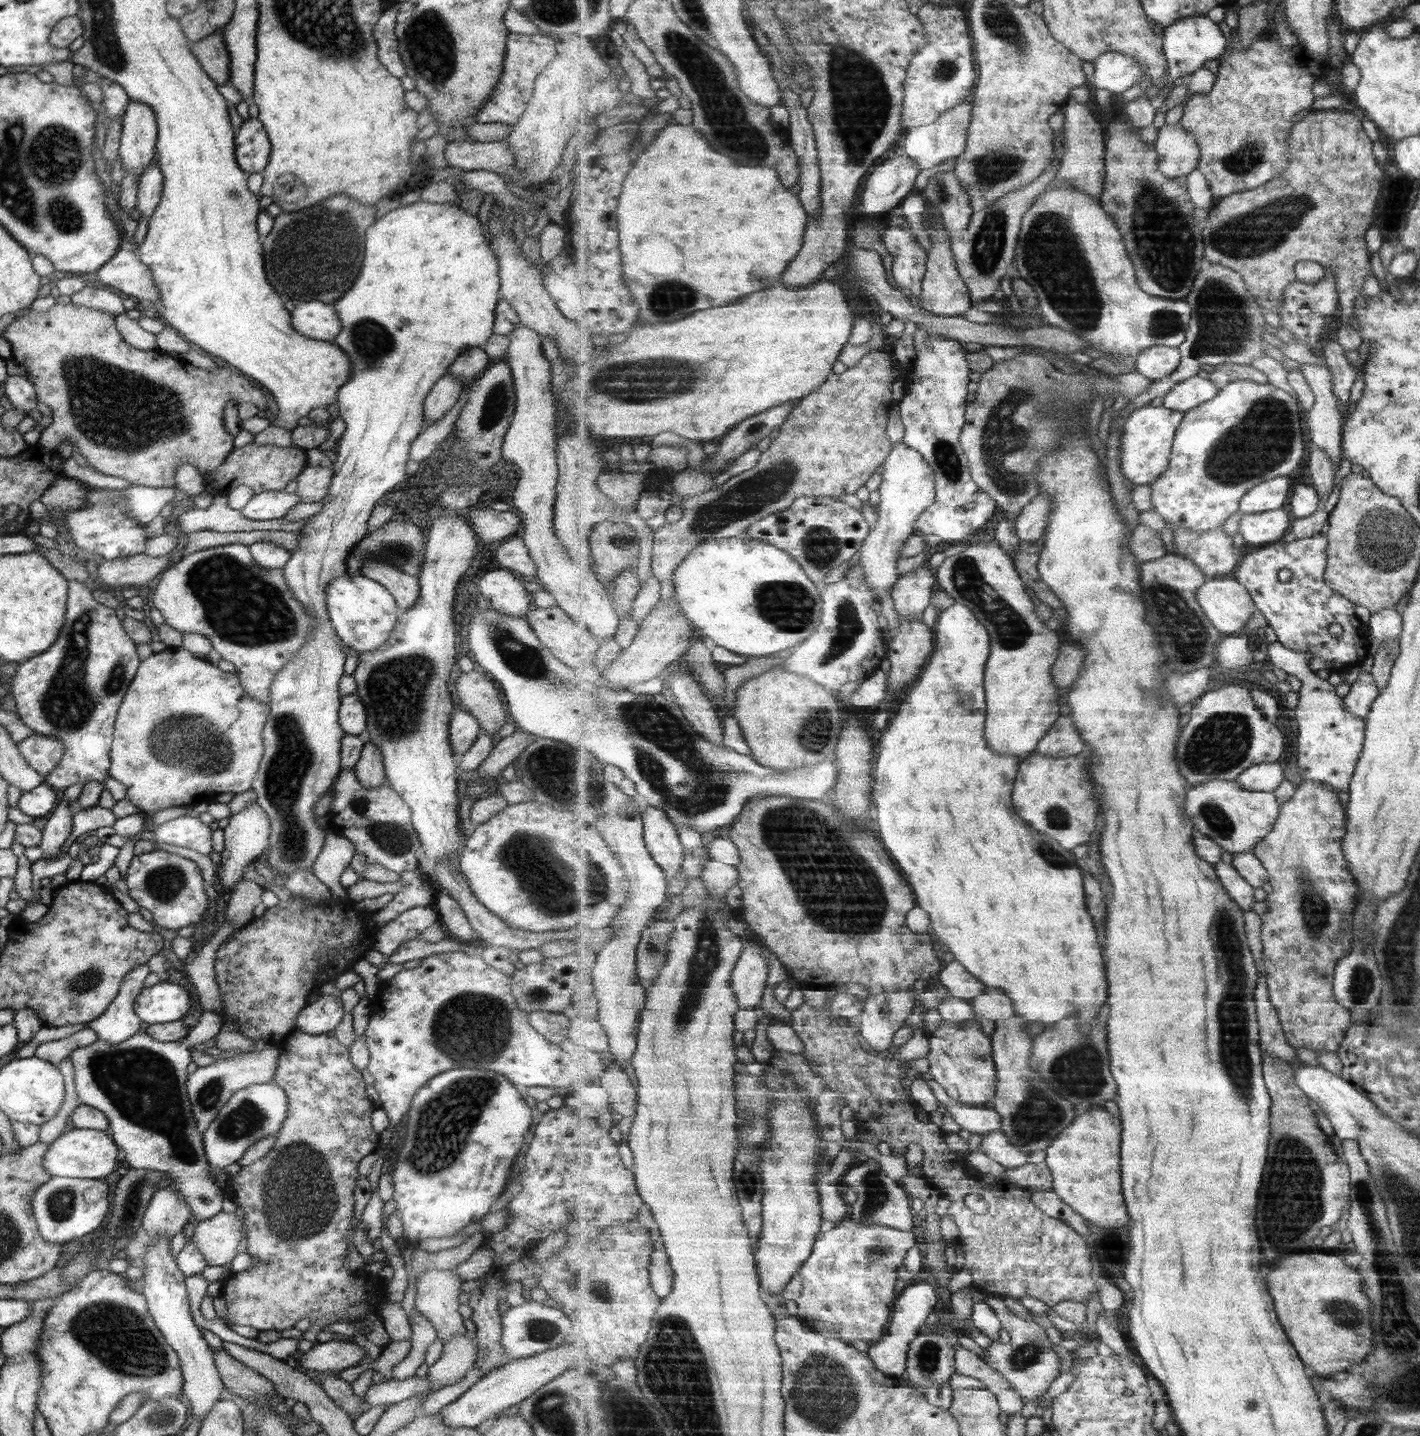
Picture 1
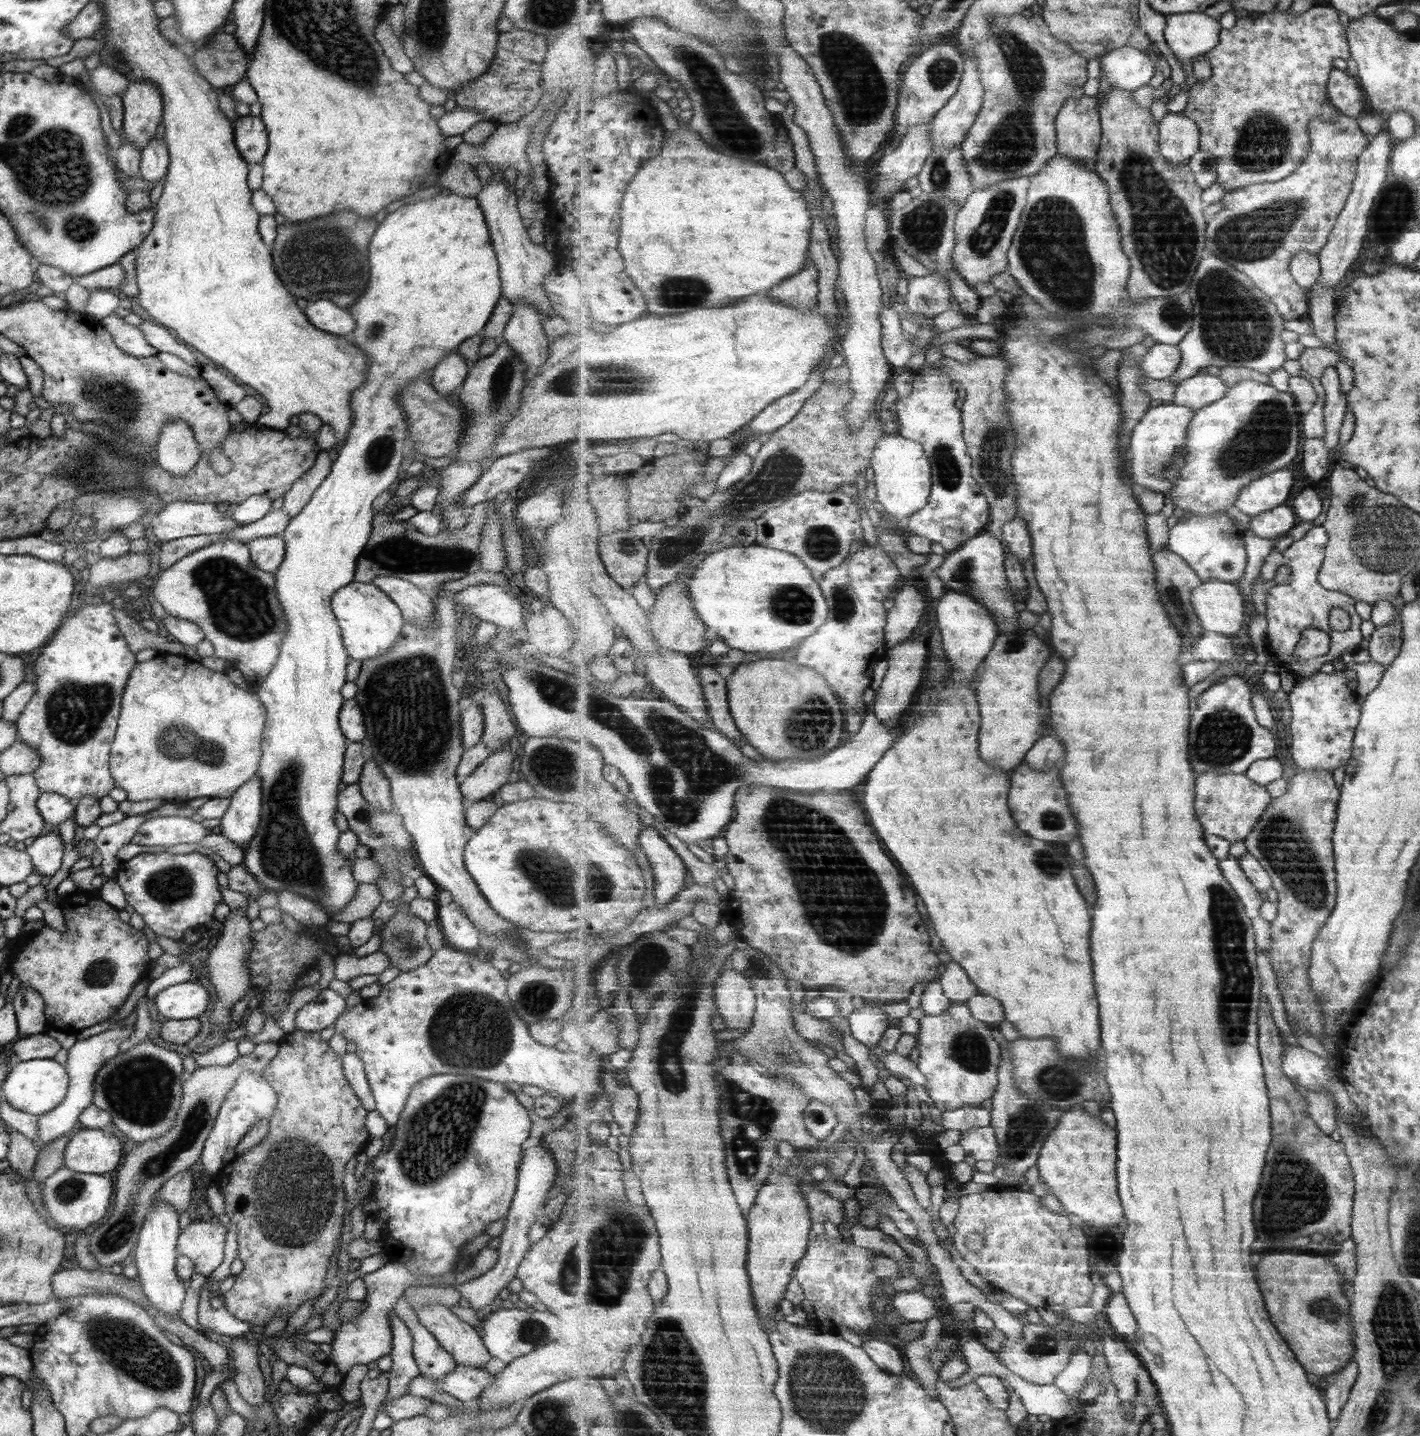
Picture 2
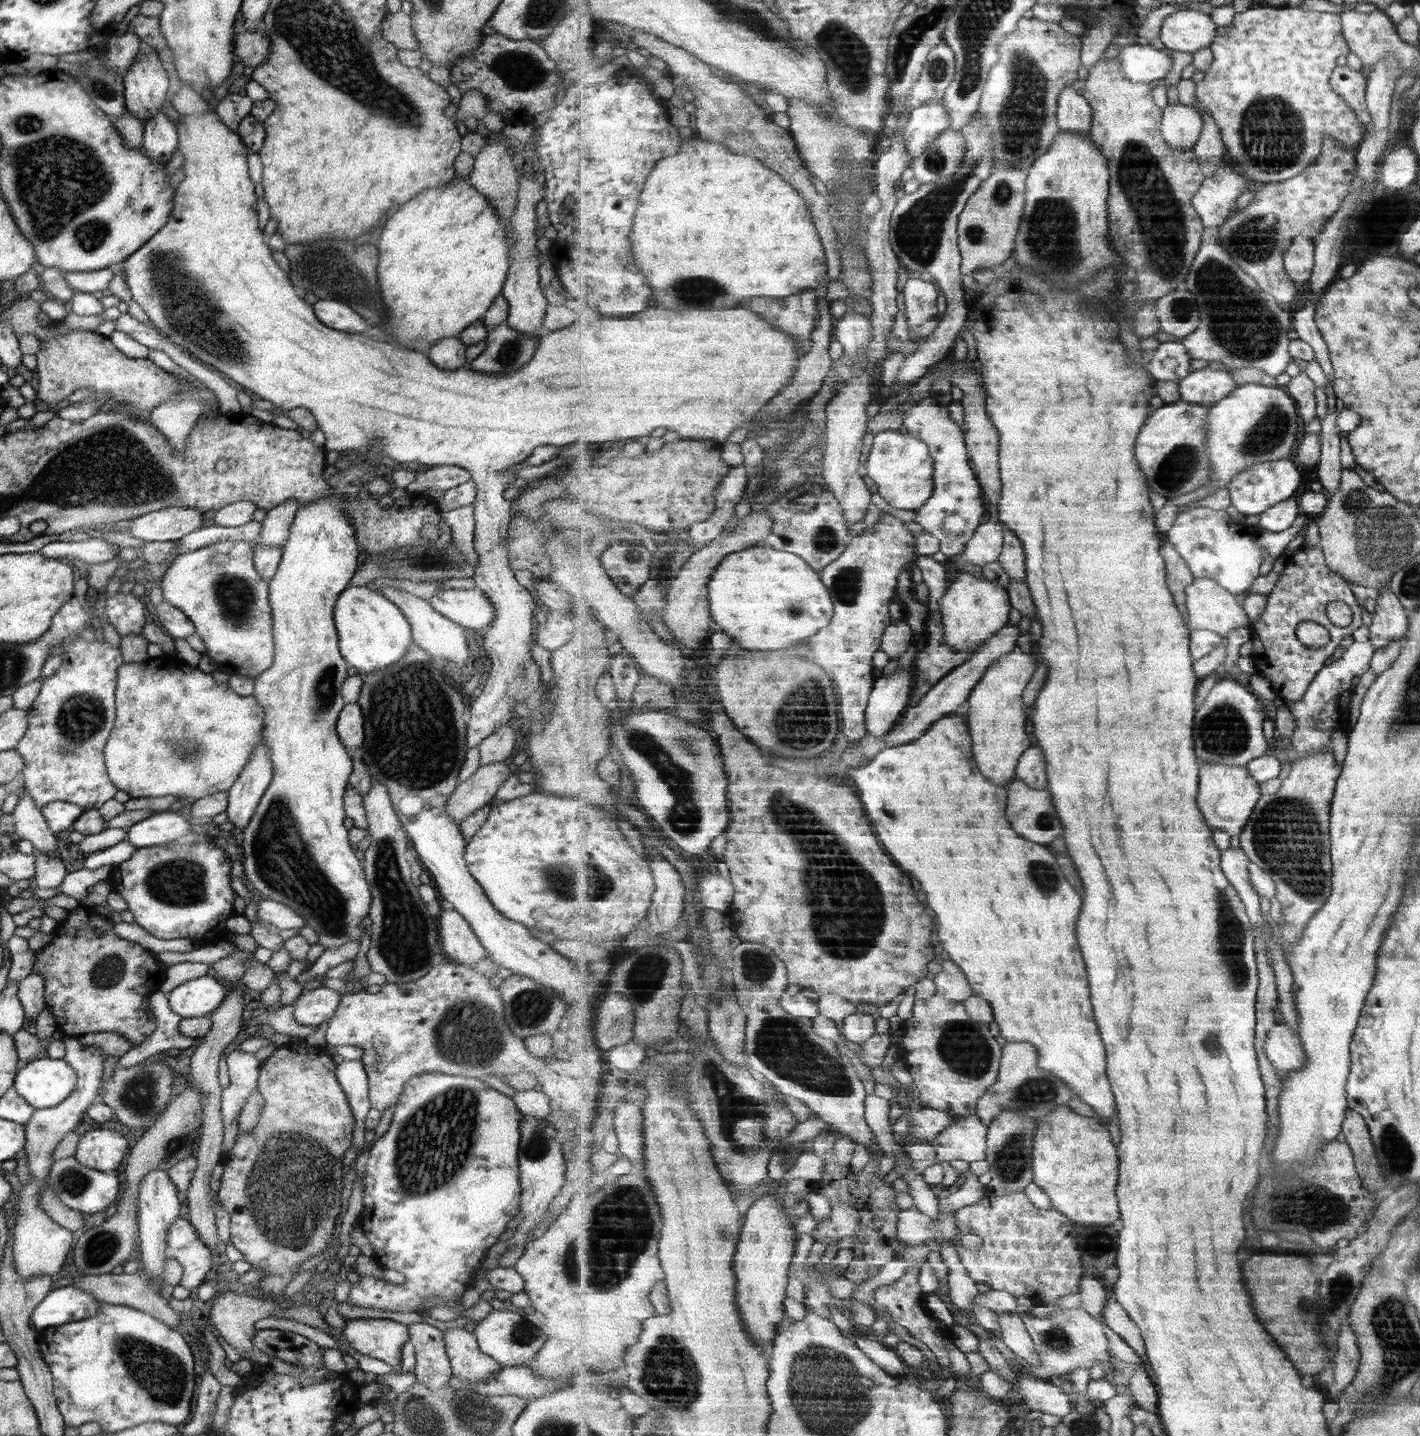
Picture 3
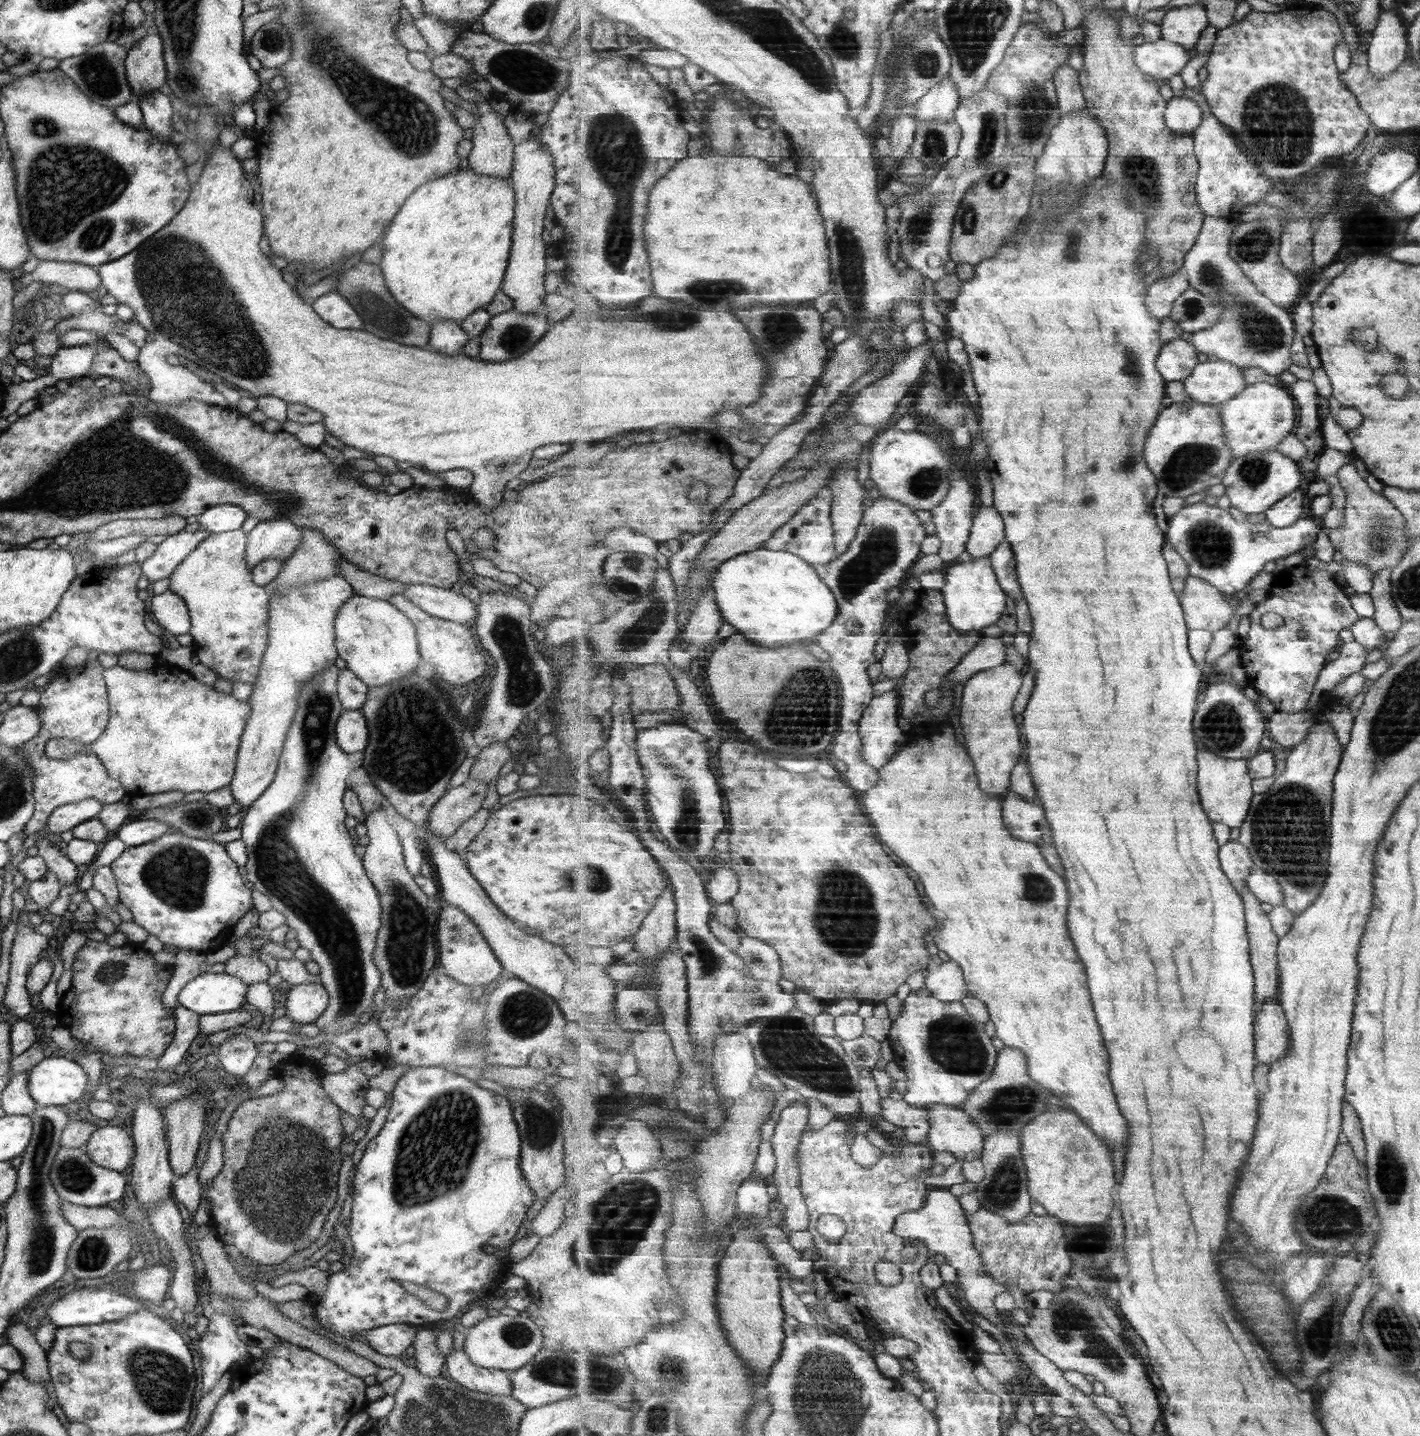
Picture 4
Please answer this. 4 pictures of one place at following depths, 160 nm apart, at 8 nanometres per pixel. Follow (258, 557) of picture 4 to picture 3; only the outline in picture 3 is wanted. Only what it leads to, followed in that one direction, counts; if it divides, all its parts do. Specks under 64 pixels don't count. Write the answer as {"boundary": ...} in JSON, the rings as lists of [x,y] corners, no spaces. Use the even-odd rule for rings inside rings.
{"boundary":[[[295,499],[284,500],[281,504],[269,509],[261,522],[262,530],[258,532],[258,539],[252,543],[252,546],[282,547],[297,509],[298,504]]]}

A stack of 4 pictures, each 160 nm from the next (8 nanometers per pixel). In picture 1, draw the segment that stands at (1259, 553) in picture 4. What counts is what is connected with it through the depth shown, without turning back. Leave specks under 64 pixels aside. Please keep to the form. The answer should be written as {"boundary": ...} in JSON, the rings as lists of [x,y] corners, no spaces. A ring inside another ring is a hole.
{"boundary":[[[1222,526],[1205,532],[1179,528],[1175,530],[1174,542],[1178,554],[1199,565],[1208,579],[1233,576],[1239,561],[1245,557],[1245,552],[1235,548],[1233,538]]]}

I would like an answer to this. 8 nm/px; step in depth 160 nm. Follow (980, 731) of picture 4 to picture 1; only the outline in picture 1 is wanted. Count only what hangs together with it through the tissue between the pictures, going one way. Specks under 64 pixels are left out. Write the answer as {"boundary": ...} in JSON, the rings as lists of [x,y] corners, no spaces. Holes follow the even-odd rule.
{"boundary":[[[993,538],[977,546],[969,546],[963,552],[944,559],[935,570],[940,589],[950,594],[956,602],[967,605],[985,624],[990,632],[991,660],[987,663],[987,740],[995,752],[1025,758],[1038,747],[1039,741],[1050,731],[1059,714],[1059,688],[1053,682],[1051,668],[1061,652],[1061,636],[1047,628],[1047,624],[1037,616],[1036,606],[1029,598],[1025,583],[1016,569],[1014,560],[1003,550],[998,540]]]}

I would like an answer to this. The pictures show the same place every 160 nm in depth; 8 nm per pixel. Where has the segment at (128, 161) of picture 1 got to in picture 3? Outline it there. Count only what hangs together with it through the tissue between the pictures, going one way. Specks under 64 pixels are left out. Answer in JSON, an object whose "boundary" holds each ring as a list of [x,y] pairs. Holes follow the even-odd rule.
{"boundary":[[[143,49],[122,77],[126,112],[144,124],[165,100],[169,78],[154,49]]]}

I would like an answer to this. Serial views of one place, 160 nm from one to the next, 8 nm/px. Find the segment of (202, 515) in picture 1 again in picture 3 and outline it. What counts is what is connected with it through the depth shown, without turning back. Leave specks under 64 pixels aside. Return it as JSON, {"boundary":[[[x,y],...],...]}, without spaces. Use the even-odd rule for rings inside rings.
{"boundary":[[[167,507],[133,518],[124,532],[148,542],[176,542],[195,528],[203,527],[202,512],[189,507]]]}

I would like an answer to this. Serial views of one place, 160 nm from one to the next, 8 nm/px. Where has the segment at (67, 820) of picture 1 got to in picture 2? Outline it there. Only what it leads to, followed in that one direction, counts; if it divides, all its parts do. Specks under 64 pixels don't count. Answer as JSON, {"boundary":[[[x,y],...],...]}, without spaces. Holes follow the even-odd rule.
{"boundary":[[[52,831],[39,835],[25,847],[34,871],[40,876],[52,876],[61,864],[62,840],[59,832]]]}

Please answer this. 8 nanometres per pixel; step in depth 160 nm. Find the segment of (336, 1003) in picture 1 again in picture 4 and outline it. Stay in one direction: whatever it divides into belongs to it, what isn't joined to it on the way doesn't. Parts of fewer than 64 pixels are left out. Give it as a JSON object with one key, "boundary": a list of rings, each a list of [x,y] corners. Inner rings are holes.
{"boundary":[[[307,982],[292,986],[287,992],[282,1013],[293,1024],[313,1023],[328,1005],[327,991],[321,982]]]}

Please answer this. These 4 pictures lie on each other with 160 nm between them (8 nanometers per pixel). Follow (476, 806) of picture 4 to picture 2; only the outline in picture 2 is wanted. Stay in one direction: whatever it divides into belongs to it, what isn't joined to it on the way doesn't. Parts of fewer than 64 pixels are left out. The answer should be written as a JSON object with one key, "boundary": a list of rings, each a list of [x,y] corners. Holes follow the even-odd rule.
{"boundary":[[[509,747],[493,751],[469,776],[461,782],[462,798],[472,803],[489,799],[487,795],[496,793],[506,783],[509,773],[515,769],[515,757]]]}

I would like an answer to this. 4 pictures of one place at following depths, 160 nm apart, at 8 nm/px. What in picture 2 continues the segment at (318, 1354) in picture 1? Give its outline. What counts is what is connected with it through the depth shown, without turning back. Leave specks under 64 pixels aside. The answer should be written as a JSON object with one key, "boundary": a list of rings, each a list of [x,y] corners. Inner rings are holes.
{"boundary":[[[388,1261],[379,1269],[363,1274],[361,1278],[366,1286],[364,1301],[366,1307],[363,1312],[349,1322],[343,1322],[333,1332],[330,1360],[337,1372],[347,1373],[352,1366],[367,1364],[377,1358],[388,1354],[391,1348],[392,1334],[388,1325],[387,1315],[397,1298],[403,1294],[405,1288],[415,1283],[416,1277],[399,1261]]]}

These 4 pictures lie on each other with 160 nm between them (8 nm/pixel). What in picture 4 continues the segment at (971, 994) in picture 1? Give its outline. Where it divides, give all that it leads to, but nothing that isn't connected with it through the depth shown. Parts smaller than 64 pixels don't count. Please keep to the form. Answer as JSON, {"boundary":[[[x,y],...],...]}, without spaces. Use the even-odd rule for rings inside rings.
{"boundary":[[[953,960],[935,964],[927,973],[926,986],[929,994],[947,1002],[961,1001],[970,995],[963,969]]]}

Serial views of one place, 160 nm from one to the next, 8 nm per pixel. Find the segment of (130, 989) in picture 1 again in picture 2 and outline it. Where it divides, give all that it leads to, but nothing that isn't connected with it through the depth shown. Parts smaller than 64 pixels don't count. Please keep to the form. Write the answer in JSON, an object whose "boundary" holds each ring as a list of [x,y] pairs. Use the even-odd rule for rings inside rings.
{"boundary":[[[119,1022],[113,1023],[111,1028],[107,1028],[105,1032],[76,1041],[67,1051],[68,1055],[64,1066],[68,1078],[67,1092],[55,1108],[37,1117],[39,1132],[36,1140],[33,1140],[35,1146],[42,1147],[43,1144],[50,1143],[55,1137],[72,1133],[78,1128],[79,1114],[86,1106],[92,1104],[92,1078],[95,1076],[95,1071],[99,1070],[99,1067],[107,1059],[118,1053],[119,1045],[129,1038],[131,1033],[133,1033],[133,1027],[123,1026]]]}

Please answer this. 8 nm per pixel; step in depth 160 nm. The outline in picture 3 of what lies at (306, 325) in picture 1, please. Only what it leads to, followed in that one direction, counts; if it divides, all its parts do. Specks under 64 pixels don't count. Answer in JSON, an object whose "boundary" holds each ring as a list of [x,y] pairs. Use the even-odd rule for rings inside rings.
{"boundary":[[[319,300],[312,304],[312,311],[317,320],[339,332],[363,332],[369,325],[346,304],[337,304],[335,300]]]}

